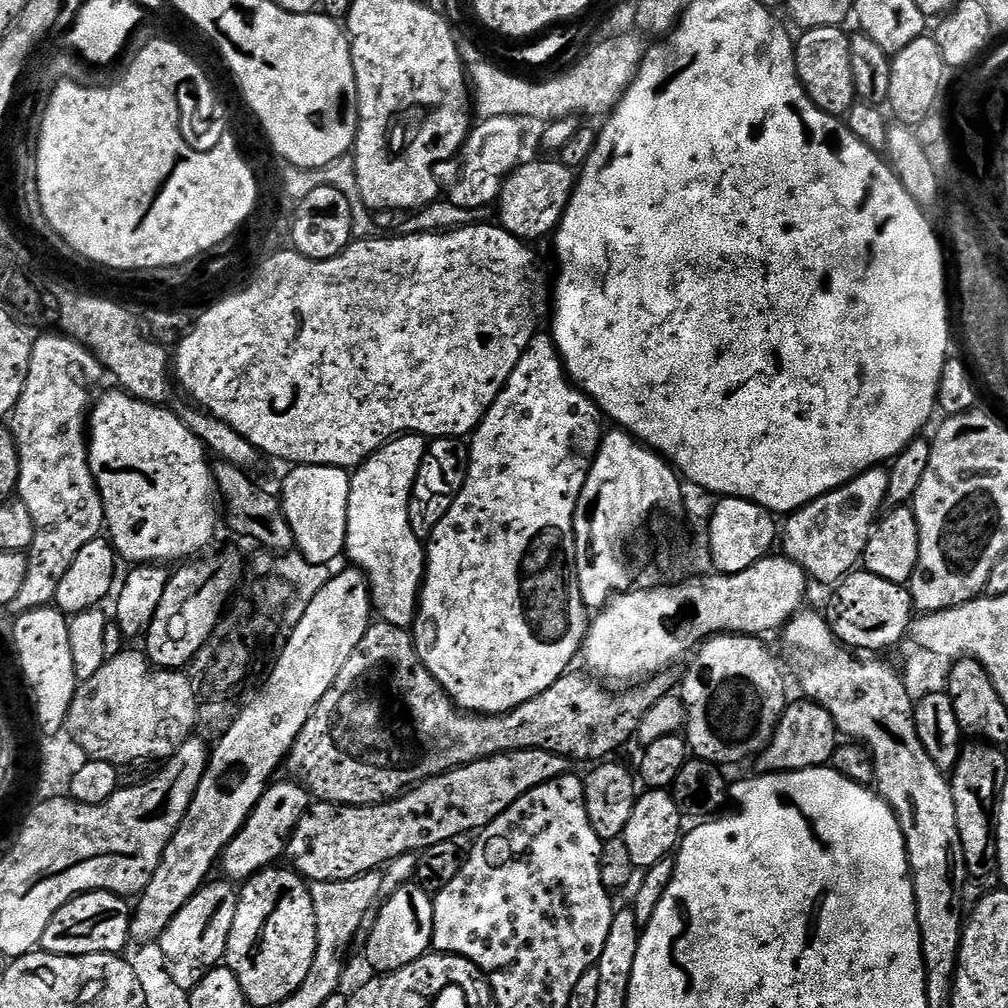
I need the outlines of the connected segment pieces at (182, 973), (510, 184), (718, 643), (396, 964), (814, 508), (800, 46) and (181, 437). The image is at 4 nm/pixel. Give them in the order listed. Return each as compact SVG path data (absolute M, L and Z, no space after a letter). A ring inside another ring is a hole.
M219 879L198 889L160 935L158 943L165 954L165 970L180 990L196 988L204 975L224 960L230 926L234 926L234 910L238 910L238 892L227 879Z
M559 158L525 159L504 180L498 201L498 224L512 236L525 242L551 237L560 227L560 219L568 209L576 188L577 173ZM500 208L500 212L499 212ZM500 216L500 220L499 220Z
M713 634L695 649L692 665L684 676L684 685L678 695L684 701L686 739L691 755L711 764L740 764L743 760L759 757L772 740L776 728L784 717L784 676L776 656L764 645L759 636L739 634Z
M411 882L379 905L376 922L366 936L368 964L373 968L373 973L397 972L402 970L402 966L410 966L410 962L428 955L434 934L433 899L433 893L427 887Z
M883 467L870 468L789 515L788 525L782 528L783 555L800 565L815 583L839 584L864 559L868 537L886 504L888 475Z
M818 26L799 33L800 41L794 44L796 73L806 94L826 114L837 118L847 117L858 97L854 86L854 70L850 67L850 36L843 27Z
M123 390L115 391L106 393L101 400L99 397L93 403L90 409L90 439L88 441L88 465L92 467L92 477L96 480L96 489L100 492L100 497L104 503L107 539L116 549L116 555L121 561L133 560L131 563L136 566L168 566L171 565L171 560L184 562L189 558L199 557L203 553L200 551L216 536L216 520L218 524L216 479L212 477L209 453L202 441L173 414L171 408L159 404L148 404L145 400L136 400Z

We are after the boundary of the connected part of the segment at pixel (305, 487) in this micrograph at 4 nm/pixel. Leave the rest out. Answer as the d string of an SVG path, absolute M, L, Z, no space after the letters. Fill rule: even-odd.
M321 464L295 465L288 472L280 497L283 513L294 531L297 551L315 565L331 565L344 552L351 475L347 469Z

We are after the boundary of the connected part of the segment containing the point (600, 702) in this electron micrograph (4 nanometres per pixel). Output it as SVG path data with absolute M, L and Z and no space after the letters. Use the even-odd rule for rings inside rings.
M374 622L366 630L362 642L354 646L354 654L350 654L350 659L346 666L342 666L338 678L334 678L330 690L326 690L326 698L318 702L314 714L310 714L306 726L302 726L302 734L298 734L294 742L286 768L317 801L371 806L383 804L385 800L395 800L401 792L432 776L453 772L455 768L485 760L487 756L502 756L505 752L537 748L566 756L572 762L600 762L611 757L608 756L611 752L619 753L635 737L642 718L646 718L646 710L673 691L673 673L668 670L627 690L613 690L599 679L576 671L565 672L558 682L554 682L554 686L550 686L550 690L538 694L538 698L530 698L530 702L522 702L522 706L502 716L473 714L457 708L434 674L426 670L409 629Z

